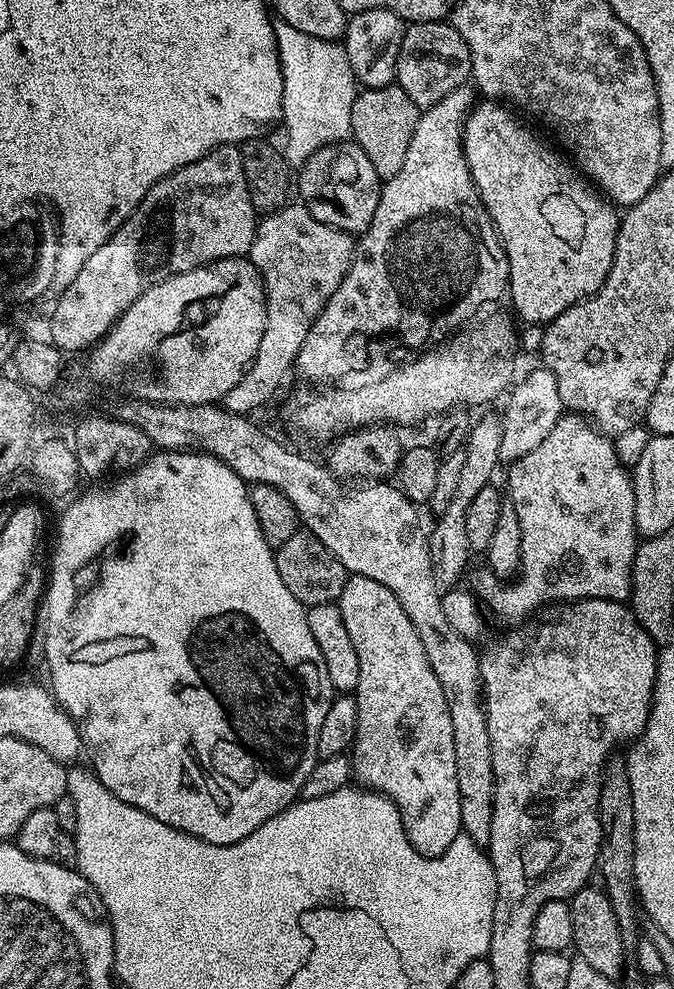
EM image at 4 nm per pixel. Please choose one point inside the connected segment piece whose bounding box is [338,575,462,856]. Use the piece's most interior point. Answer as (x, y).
(404, 748)

